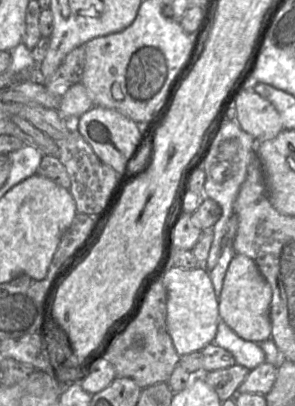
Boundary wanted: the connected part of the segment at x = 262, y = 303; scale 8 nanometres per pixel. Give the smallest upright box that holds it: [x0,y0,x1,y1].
[218,254,272,343]

